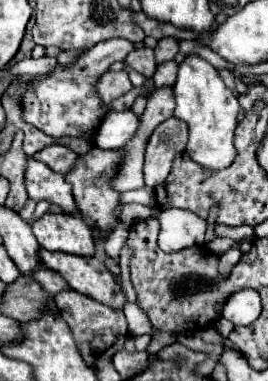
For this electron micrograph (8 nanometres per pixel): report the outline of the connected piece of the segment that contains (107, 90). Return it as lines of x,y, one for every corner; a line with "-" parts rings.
106,71
100,77
96,89
98,89
98,95
102,97
104,111
108,113
110,111
110,101
124,95
124,93
128,93
132,89
132,83
128,81
126,71

